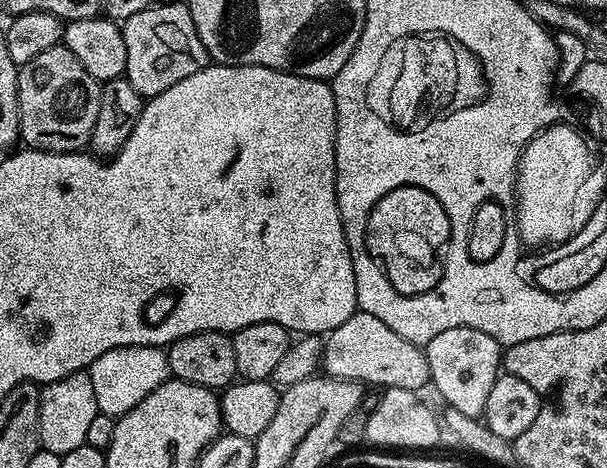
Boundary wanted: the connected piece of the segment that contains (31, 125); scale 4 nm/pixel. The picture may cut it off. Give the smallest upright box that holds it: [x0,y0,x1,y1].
[16,44,101,154]

